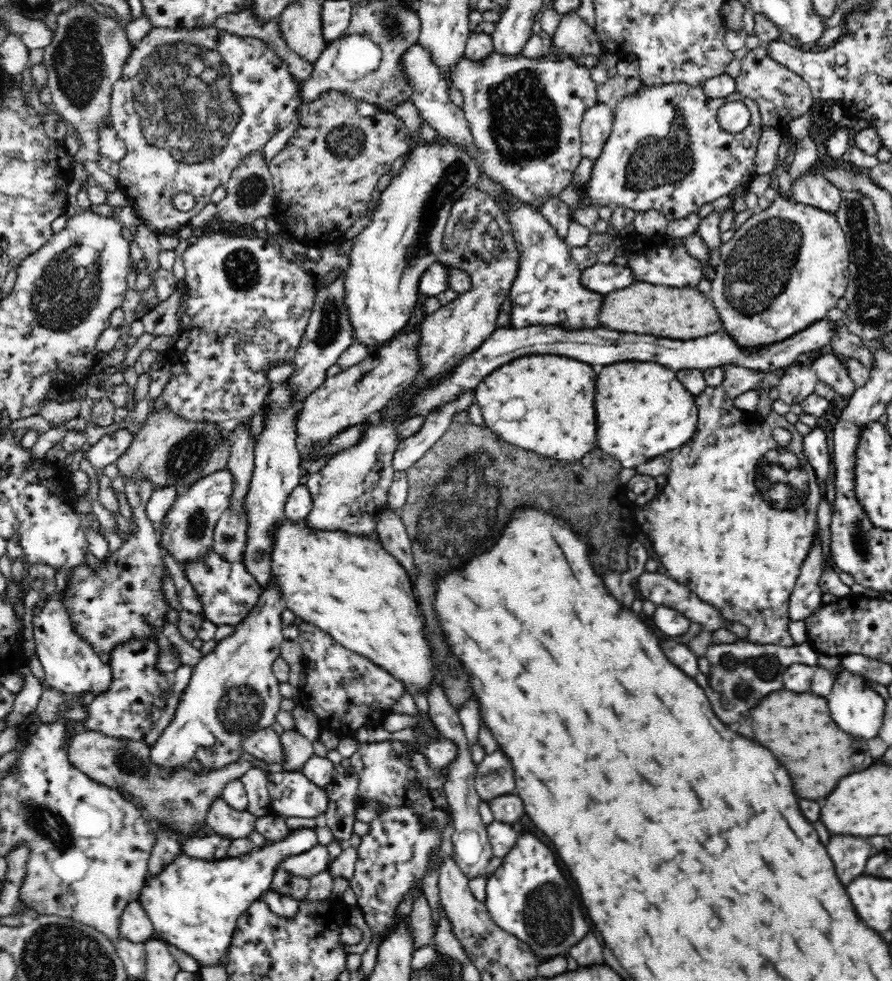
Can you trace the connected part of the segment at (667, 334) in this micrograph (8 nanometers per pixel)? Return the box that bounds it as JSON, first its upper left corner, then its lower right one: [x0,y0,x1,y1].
[598,281,723,340]

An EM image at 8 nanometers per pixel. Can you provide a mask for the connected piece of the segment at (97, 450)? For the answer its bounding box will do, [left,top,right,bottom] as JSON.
[88,429,134,469]

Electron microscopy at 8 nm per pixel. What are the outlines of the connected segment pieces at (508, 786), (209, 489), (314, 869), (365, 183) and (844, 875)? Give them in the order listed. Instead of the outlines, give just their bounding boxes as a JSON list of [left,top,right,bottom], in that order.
[[475,750,514,802],[159,468,233,567],[278,843,329,880],[268,91,411,249],[828,836,874,884]]

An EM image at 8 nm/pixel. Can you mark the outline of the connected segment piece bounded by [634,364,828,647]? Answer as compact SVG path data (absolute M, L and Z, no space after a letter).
M724 364L722 369L724 378L720 386L706 388L695 398L698 406L695 435L686 444L682 444L682 448L666 454L672 464L666 488L656 500L641 507L636 506L635 520L638 520L638 526L648 536L647 540L652 542L655 556L664 564L666 574L670 574L676 582L688 586L694 594L698 594L702 602L716 606L725 620L736 621L748 627L746 641L794 646L788 623L791 620L804 621L828 599L818 585L824 564L823 547L817 533L817 510L821 501L819 484L817 479L816 484L814 480L808 482L810 492L806 508L800 508L800 518L796 518L794 512L780 512L780 508L774 508L768 500L762 498L758 488L754 488L752 476L762 456L770 448L778 448L778 442L774 438L740 438L744 434L742 430L748 424L740 422L742 414L736 416L738 410L734 400L743 392L756 388L770 374L735 364Z

